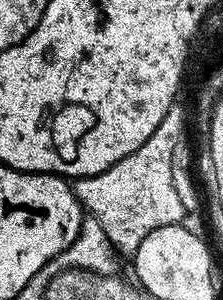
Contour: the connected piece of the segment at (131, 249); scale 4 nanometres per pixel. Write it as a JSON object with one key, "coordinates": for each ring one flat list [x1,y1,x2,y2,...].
{"coordinates":[[175,103,161,118,161,126,153,130,149,142,129,158,121,158,109,170,96,176,80,176,74,181,75,197,84,209,104,228,117,253,127,258,134,257,137,246,145,242,146,236,153,230,161,230,161,226,173,226,184,219,181,198,177,198,177,190,173,187,173,150,184,139,183,127,189,120,183,117,182,103]]}

